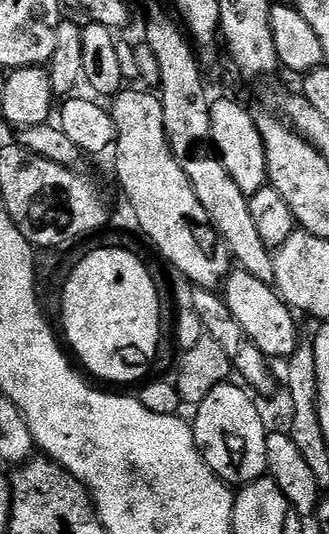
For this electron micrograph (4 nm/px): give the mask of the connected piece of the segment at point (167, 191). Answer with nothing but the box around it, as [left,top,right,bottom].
[110,87,234,290]

